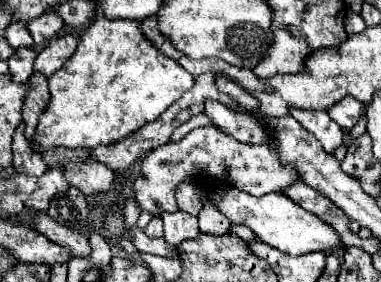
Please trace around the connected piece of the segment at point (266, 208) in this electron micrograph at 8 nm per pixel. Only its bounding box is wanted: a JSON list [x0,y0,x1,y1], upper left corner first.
[210,188,344,256]

